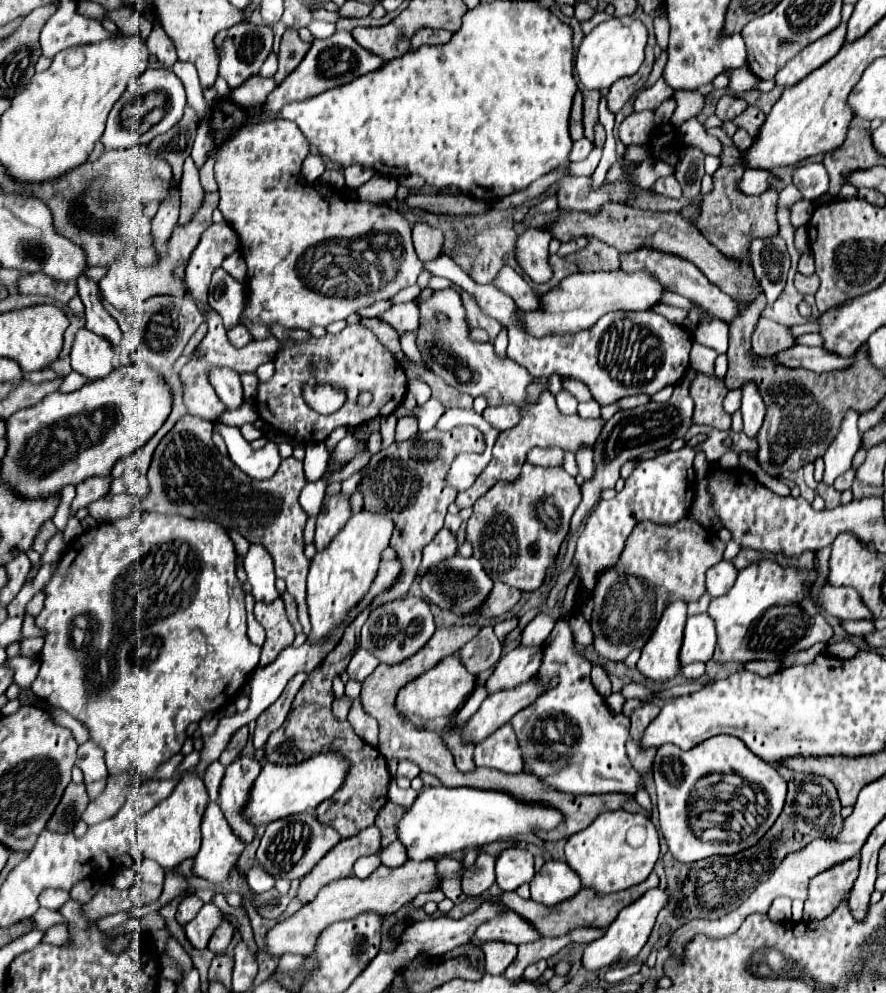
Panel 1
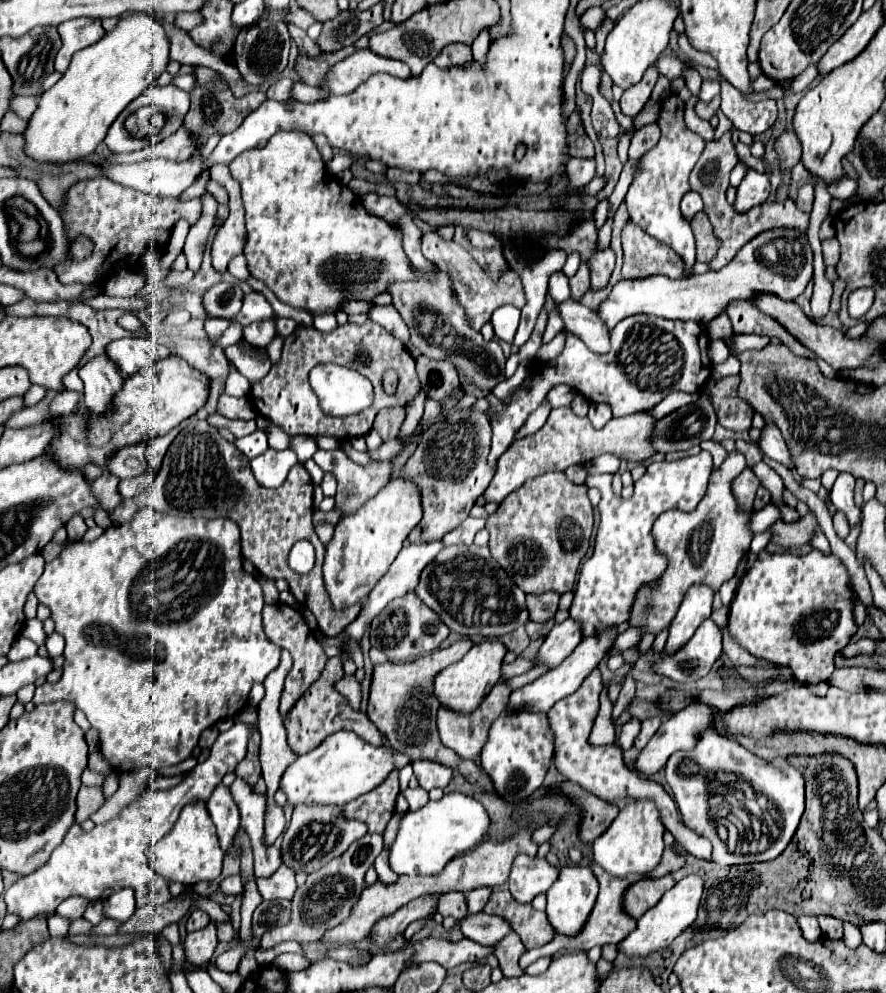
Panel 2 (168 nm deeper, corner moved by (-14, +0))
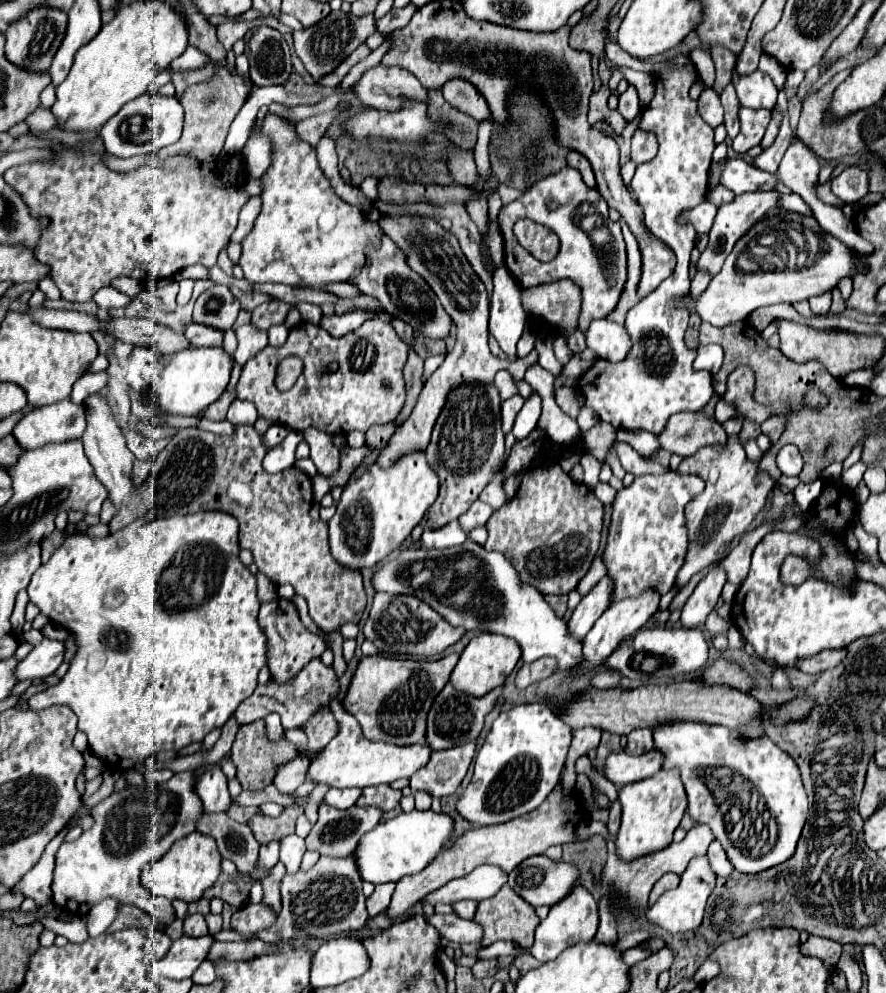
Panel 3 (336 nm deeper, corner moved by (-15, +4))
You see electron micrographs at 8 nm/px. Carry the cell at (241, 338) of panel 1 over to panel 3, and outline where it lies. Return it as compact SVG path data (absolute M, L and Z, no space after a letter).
M267 300L265 304L261 304L261 306L257 306L253 310L251 324L255 324L261 330L269 330L269 326L273 326L273 324L283 324L287 314L289 314L289 310L291 310L289 302Z

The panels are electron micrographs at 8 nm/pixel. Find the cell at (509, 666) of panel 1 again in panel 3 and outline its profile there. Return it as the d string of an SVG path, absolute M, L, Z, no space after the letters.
M603 576L597 582L597 586L575 608L575 612L569 620L569 632L575 634L575 638L585 638L587 632L593 628L595 620L609 606L611 606L611 578Z

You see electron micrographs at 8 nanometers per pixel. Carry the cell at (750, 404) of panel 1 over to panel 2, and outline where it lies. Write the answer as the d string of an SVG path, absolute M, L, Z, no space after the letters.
M768 422L768 424L762 428L762 436L760 436L758 444L760 444L762 452L764 452L768 458L772 458L772 460L776 460L776 462L792 468L786 442L784 442L780 430L774 426L774 422Z

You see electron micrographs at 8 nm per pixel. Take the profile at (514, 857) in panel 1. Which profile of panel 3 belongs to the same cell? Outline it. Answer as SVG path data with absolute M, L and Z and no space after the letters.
M531 856L509 874L509 886L533 908L555 906L579 884L579 870L547 856Z

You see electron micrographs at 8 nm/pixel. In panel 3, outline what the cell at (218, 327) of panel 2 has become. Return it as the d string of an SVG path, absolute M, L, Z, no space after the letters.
M193 322L185 330L185 338L195 348L199 348L199 346L221 346L223 344L223 332L213 330L209 326L193 324Z

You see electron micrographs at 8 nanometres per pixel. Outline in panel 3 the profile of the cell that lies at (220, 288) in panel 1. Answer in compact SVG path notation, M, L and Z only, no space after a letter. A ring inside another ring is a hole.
M213 286L205 290L193 308L193 322L213 326L215 330L229 330L237 318L239 300L229 292L227 286ZM219 302L219 306L213 306Z

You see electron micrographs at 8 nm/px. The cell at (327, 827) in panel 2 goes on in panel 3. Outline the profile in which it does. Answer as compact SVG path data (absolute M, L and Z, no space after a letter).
M321 802L319 806L319 820L317 824L311 828L311 834L305 838L305 844L307 844L307 850L317 850L319 854L323 856L339 856L339 858L345 858L345 856L351 856L359 838L373 830L379 820L383 816L383 810L379 808L359 808L359 806L353 806L351 810L335 810L333 806Z

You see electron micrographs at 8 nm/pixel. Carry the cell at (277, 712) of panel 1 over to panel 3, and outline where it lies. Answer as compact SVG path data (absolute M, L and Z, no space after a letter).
M271 600L267 604L261 604L259 608L259 628L267 636L267 666L271 670L271 676L277 682L289 682L307 662L311 662L315 656L321 656L325 650L325 642L321 636L311 634L299 620L297 608L291 600Z

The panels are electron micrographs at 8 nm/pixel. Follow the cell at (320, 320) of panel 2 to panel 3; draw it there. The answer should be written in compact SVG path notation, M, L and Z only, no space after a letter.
M299 302L295 308L301 312L303 320L313 322L313 324L319 324L319 320L321 320L321 308L319 308L319 306L307 304L307 302Z

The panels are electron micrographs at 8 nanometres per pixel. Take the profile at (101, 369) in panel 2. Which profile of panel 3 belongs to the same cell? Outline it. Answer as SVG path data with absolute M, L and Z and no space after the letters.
M93 394L93 396L89 396L83 402L83 406L85 406L85 412L87 412L87 430L85 430L83 438L81 438L81 442L85 446L85 456L89 458L91 466L95 468L95 476L109 490L109 498L111 498L113 506L121 508L123 502L135 490L135 486L131 482L131 466L133 466L135 456L125 446L125 436L123 436L117 420L113 418L113 412L111 412L107 400L103 400L97 394Z

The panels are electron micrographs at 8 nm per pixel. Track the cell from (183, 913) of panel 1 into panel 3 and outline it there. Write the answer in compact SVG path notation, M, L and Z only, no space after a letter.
M191 914L185 918L183 922L183 934L185 936L193 936L193 938L199 938L199 936L207 936L207 924L205 924L205 916L203 914Z

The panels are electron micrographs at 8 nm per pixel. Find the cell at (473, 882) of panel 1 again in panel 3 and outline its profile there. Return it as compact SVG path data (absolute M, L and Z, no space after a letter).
M461 900L461 902L453 904L453 912L463 920L473 920L475 908L477 908L477 902L473 902L473 900Z

